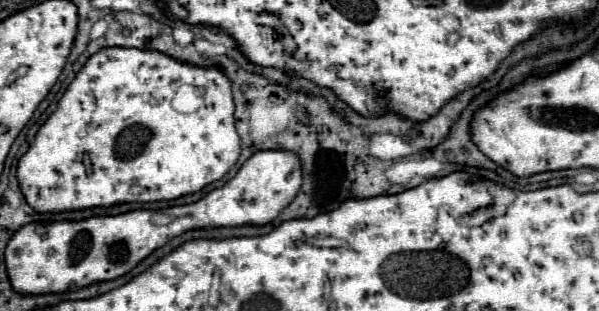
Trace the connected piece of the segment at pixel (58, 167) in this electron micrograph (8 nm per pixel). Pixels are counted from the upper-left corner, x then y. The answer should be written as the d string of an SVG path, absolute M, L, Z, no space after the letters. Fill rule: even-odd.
M105 47L101 51L97 51L95 55L91 55L87 59L87 63L83 65L83 69L77 73L77 77L73 79L73 83L67 87L67 91L63 93L55 113L41 125L41 129L35 135L33 145L29 147L29 151L19 159L17 165L17 181L21 187L21 193L25 197L25 201L33 207L33 211L37 213L61 213L61 211L81 211L81 209L91 209L91 207L109 207L109 205L117 205L117 203L147 203L147 201L171 201L171 199L179 199L183 195L191 195L197 193L201 187L219 181L239 159L241 153L241 139L235 131L233 125L233 93L231 93L231 81L223 75L223 71L219 67L195 67L195 65L187 65L187 63L179 63L163 53L157 51L141 51L141 49L127 49L127 47ZM183 83L195 85L195 87L203 87L205 89L205 105L201 107L201 111L191 113L191 115L183 115L183 113L171 107L171 99L176 95L178 89Z

